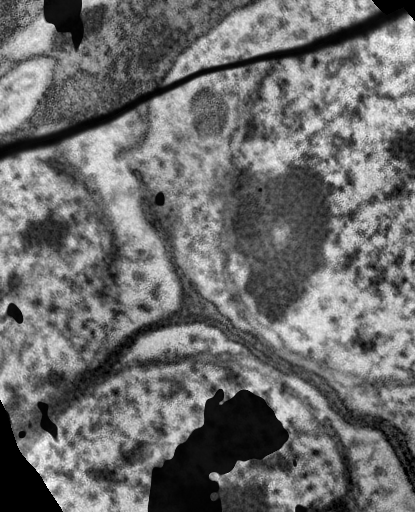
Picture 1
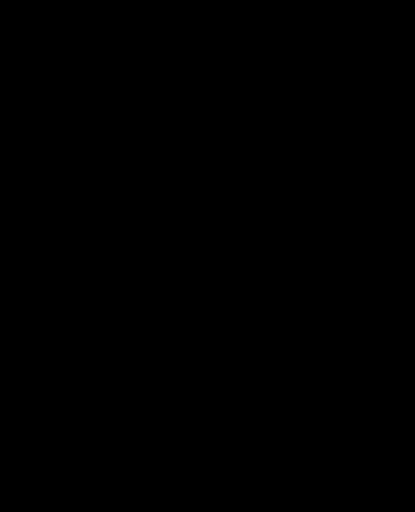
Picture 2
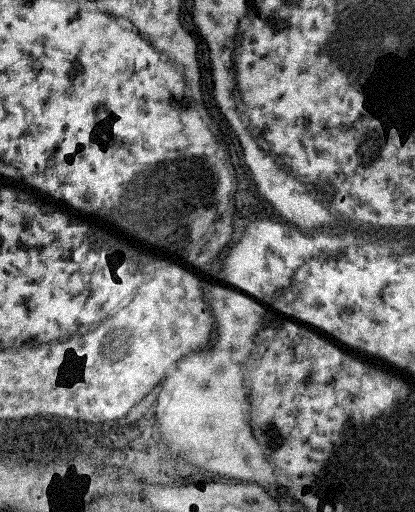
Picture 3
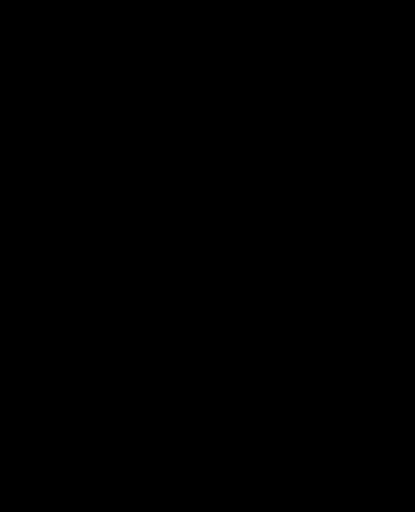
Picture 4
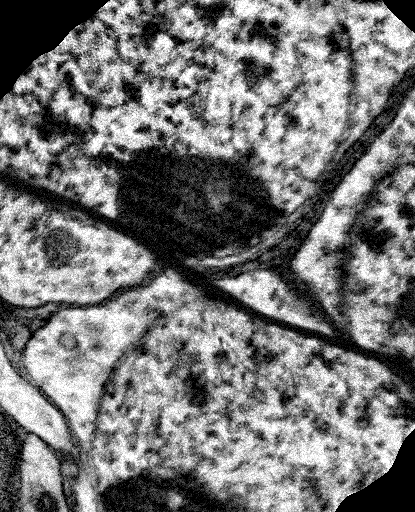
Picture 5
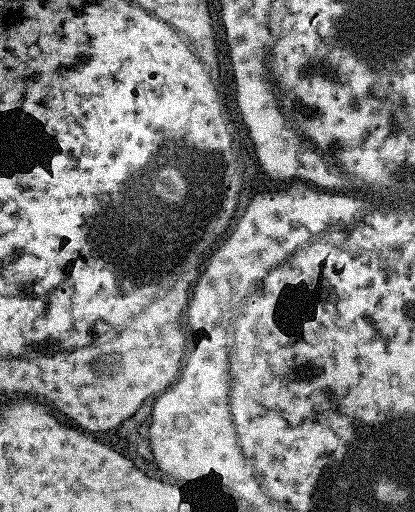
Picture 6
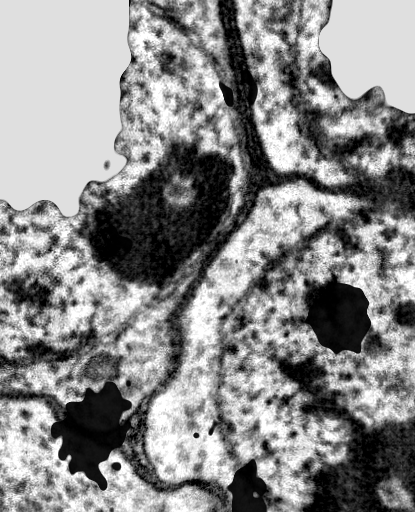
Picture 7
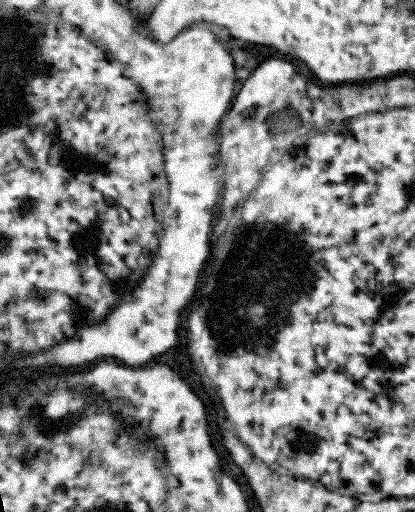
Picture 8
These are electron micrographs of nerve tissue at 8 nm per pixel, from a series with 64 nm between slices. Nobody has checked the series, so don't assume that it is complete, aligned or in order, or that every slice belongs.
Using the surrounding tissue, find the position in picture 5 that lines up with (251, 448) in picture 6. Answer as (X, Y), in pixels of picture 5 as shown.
(105, 406)

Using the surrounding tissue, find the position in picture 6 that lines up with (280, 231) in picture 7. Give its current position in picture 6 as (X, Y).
(281, 231)

